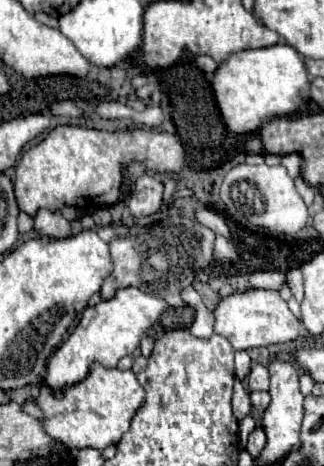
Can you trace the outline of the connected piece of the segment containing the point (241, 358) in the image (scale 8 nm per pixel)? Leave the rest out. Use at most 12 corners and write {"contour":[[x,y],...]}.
{"contour":[[246,351],[236,353],[236,377],[244,381],[250,373]]}

